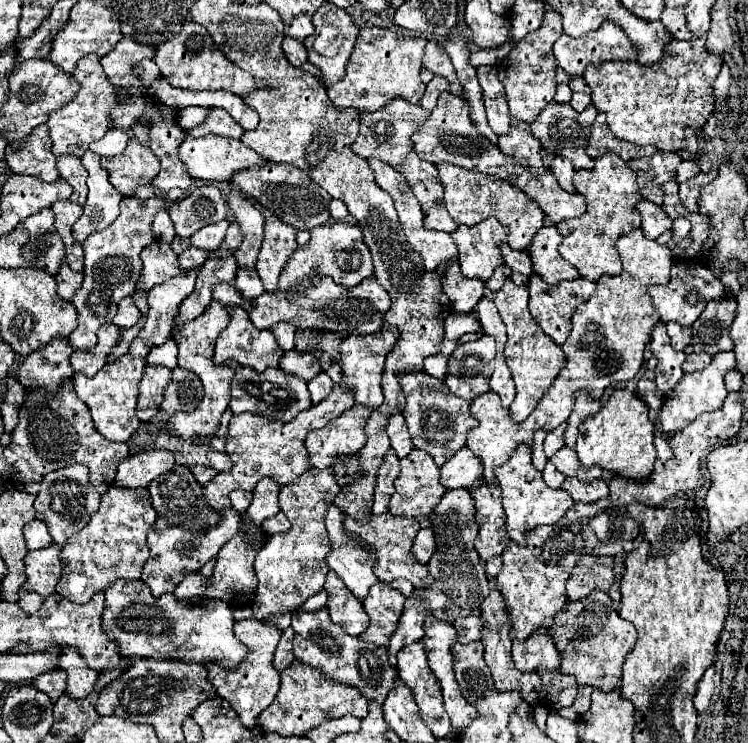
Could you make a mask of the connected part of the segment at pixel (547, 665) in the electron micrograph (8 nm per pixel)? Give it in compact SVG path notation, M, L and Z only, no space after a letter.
M545 627L537 629L529 639L521 643L513 643L513 661L519 671L557 671L559 667L559 655L555 649L555 643L547 639Z

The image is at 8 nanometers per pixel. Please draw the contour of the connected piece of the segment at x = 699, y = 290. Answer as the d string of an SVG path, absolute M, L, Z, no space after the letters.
M675 263L671 271L671 281L667 285L653 285L649 287L649 295L653 299L653 305L657 307L661 321L677 321L681 327L691 327L695 319L701 315L705 309L707 301L719 299L723 293L723 285L719 277L709 269L699 263Z

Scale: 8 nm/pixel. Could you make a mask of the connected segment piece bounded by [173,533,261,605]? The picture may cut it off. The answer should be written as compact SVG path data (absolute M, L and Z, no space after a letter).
M237 533L229 543L225 543L225 547L221 547L217 561L215 561L215 569L213 569L213 577L209 581L203 581L203 577L199 573L187 575L173 591L173 595L183 601L189 597L215 597L221 599L229 605L247 605L251 603L255 591L257 591L257 575L253 571L253 561L257 551L261 549L259 543L255 545L247 545L243 543L243 533Z

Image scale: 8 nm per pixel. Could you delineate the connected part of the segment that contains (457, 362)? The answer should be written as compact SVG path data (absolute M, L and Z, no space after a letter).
M481 335L477 341L457 345L449 359L449 373L443 379L453 395L473 401L489 391L489 379L495 369L495 341Z

